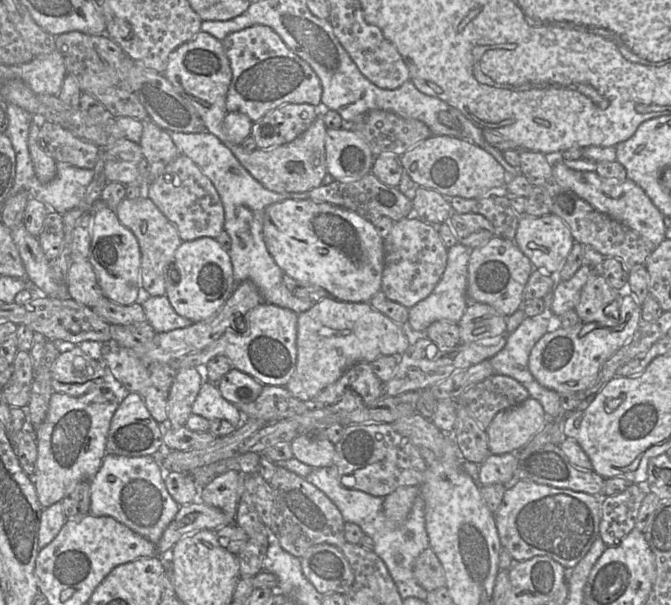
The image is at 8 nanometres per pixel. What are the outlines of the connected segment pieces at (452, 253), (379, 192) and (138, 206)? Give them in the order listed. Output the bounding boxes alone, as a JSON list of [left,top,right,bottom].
[[408,244,471,332],[309,173,412,222],[115,197,182,296]]

